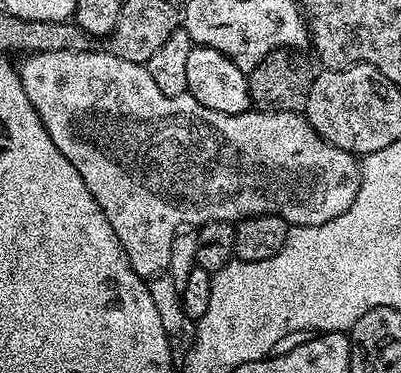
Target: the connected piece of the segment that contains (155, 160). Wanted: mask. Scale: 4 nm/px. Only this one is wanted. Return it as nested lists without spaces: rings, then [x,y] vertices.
[[[110,50],[32,52],[24,60],[17,71],[33,110],[53,138],[53,146],[73,162],[81,182],[89,186],[89,194],[105,210],[129,266],[141,277],[166,273],[173,238],[188,226],[238,222],[250,216],[280,216],[289,226],[301,228],[321,226],[345,214],[357,198],[360,161],[319,137],[303,114],[258,110],[221,114],[201,106],[189,94],[161,94],[149,78],[146,64],[125,62]]]

